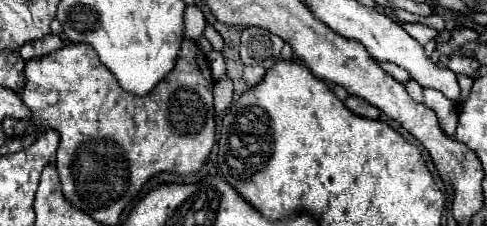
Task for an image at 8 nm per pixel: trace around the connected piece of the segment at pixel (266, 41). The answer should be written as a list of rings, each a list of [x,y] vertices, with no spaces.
[[[247,27],[241,35],[241,61],[245,65],[261,65],[269,69],[281,55],[283,39],[259,27]]]

